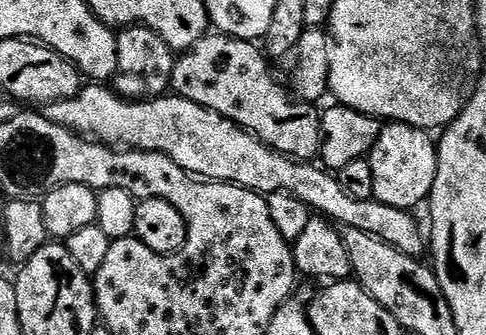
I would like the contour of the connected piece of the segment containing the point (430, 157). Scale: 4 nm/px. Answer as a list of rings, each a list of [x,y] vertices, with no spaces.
[[[387,123],[380,128],[379,138],[369,154],[371,161],[371,189],[374,200],[385,203],[394,209],[414,210],[414,205],[419,205],[428,200],[433,187],[433,179],[437,175],[437,141],[428,130],[418,129],[412,125]]]

